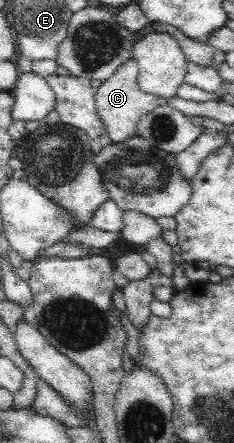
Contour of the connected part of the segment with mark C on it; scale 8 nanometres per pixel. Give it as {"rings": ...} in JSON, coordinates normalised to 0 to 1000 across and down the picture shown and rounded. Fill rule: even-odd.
{"rings":[[[556,131],[530,138],[479,172],[406,190],[410,251],[487,325],[526,323],[538,314],[585,314],[581,280],[607,262],[679,239],[671,217],[624,212],[585,194],[585,158],[585,135]]]}

